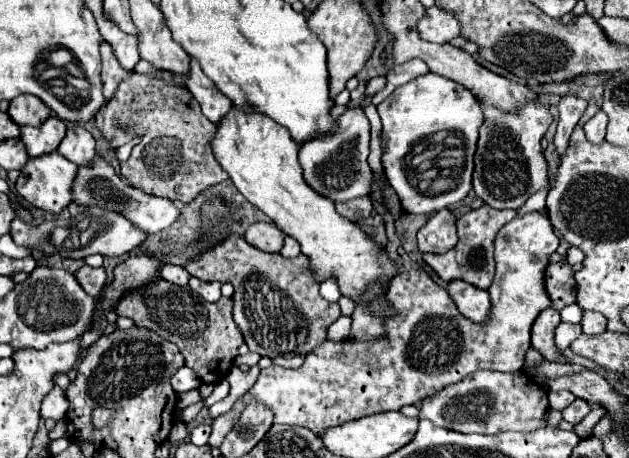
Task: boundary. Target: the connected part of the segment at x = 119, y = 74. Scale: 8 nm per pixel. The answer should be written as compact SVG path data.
M104 42L102 48L100 48L100 52L102 52L104 96L110 100L112 94L114 94L114 90L116 90L116 86L118 86L126 76L130 76L130 72L126 72L124 68L120 68L120 64L118 64L118 60L116 60L116 56L114 56L114 52L112 52L112 48L110 48L110 44Z

